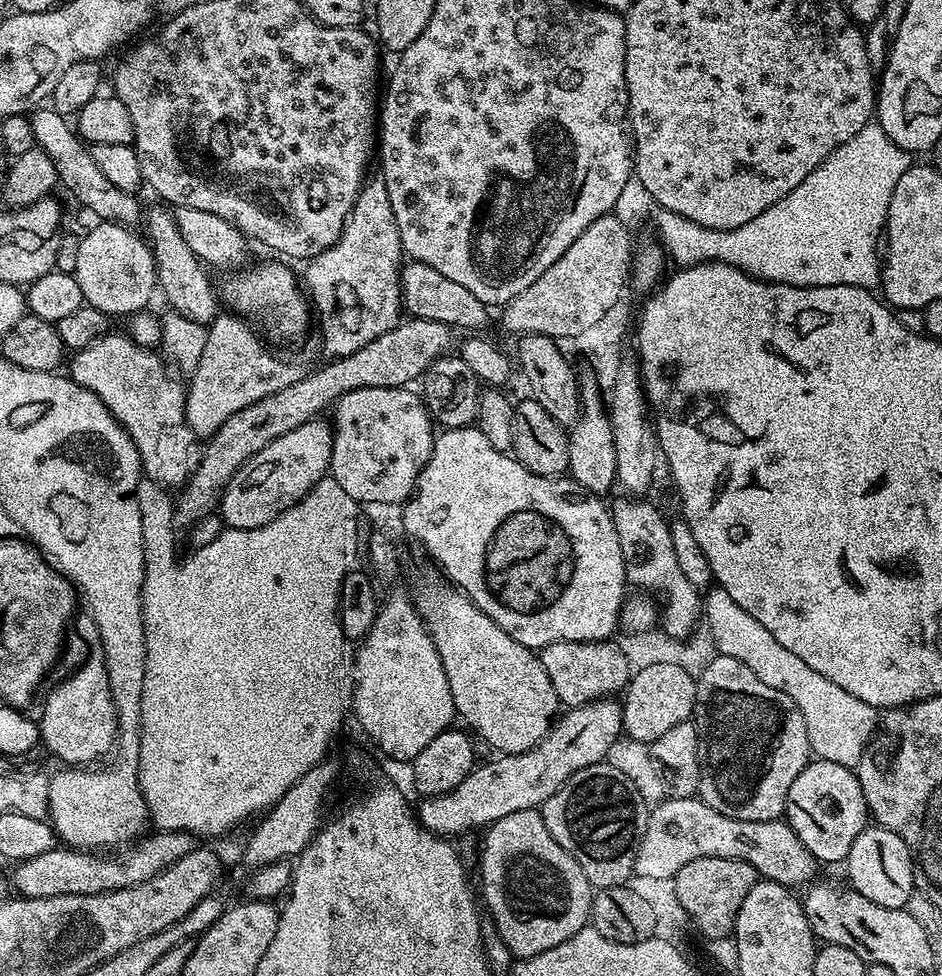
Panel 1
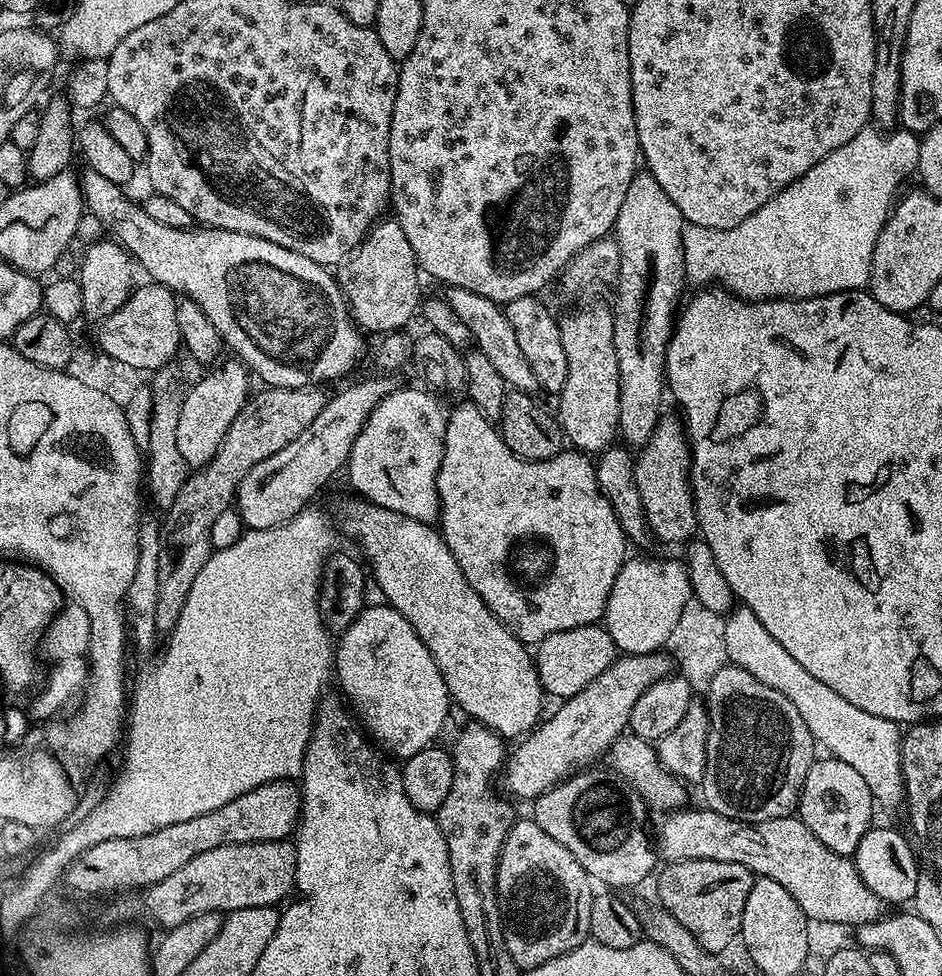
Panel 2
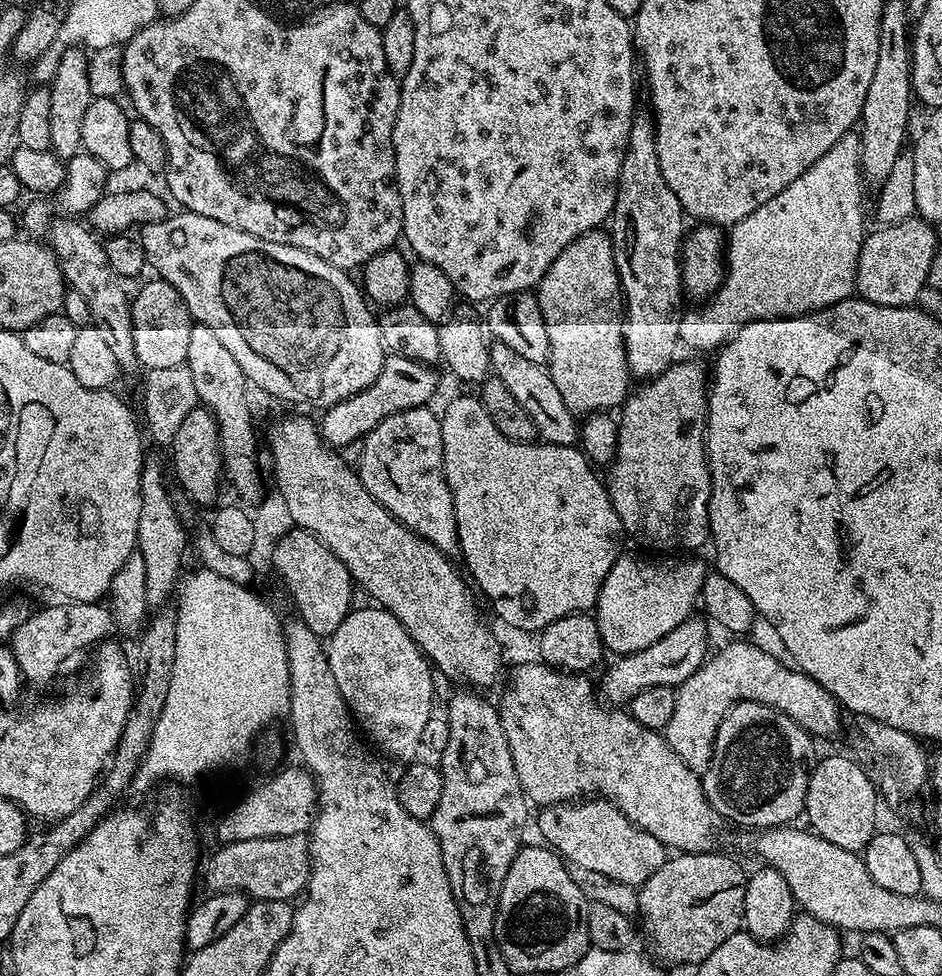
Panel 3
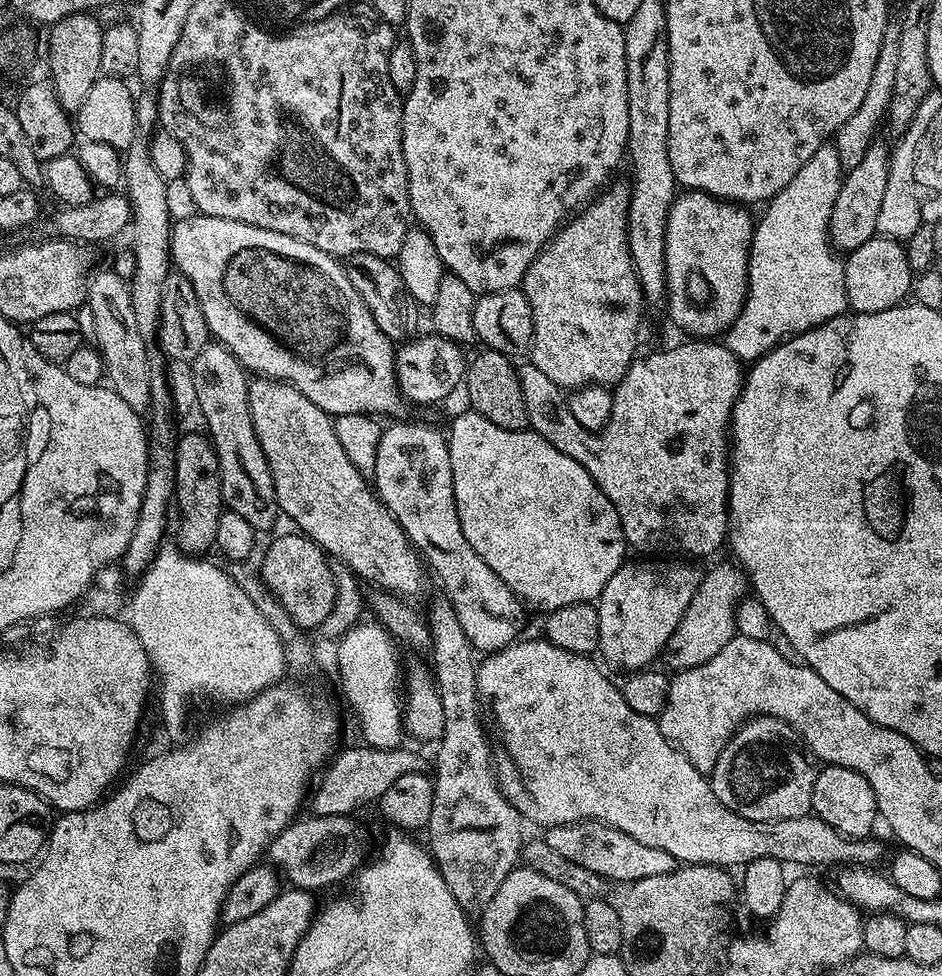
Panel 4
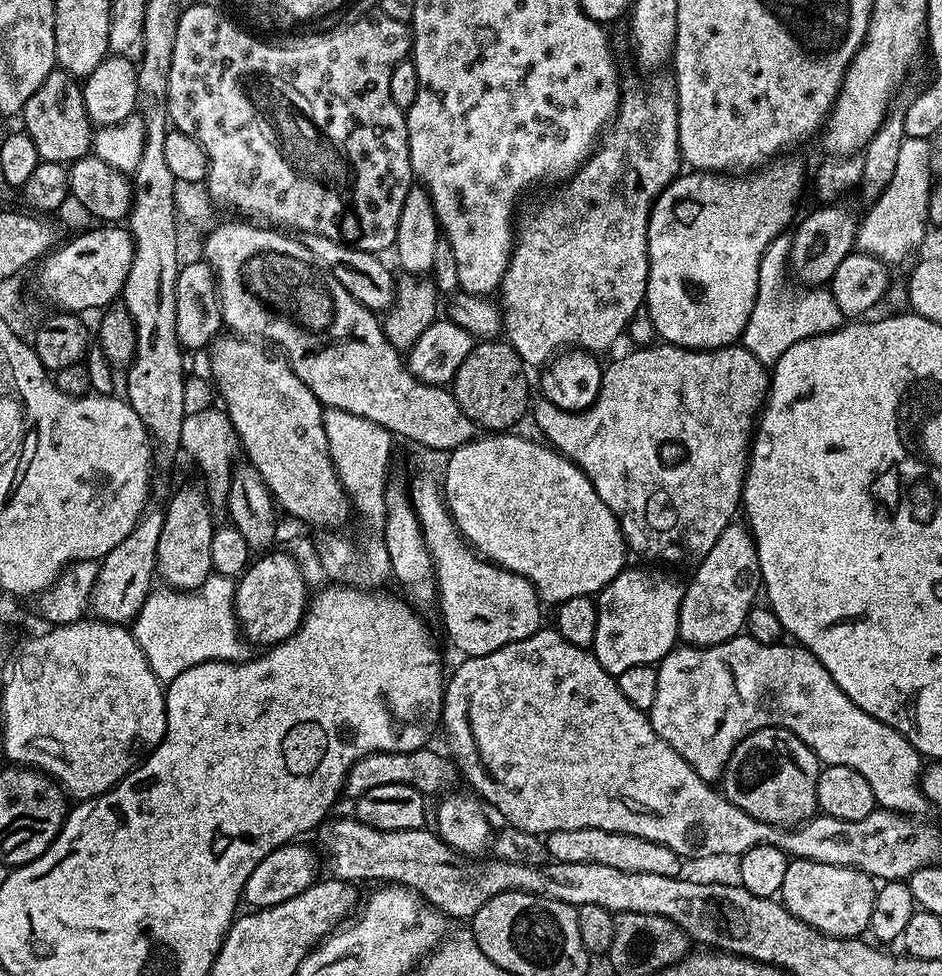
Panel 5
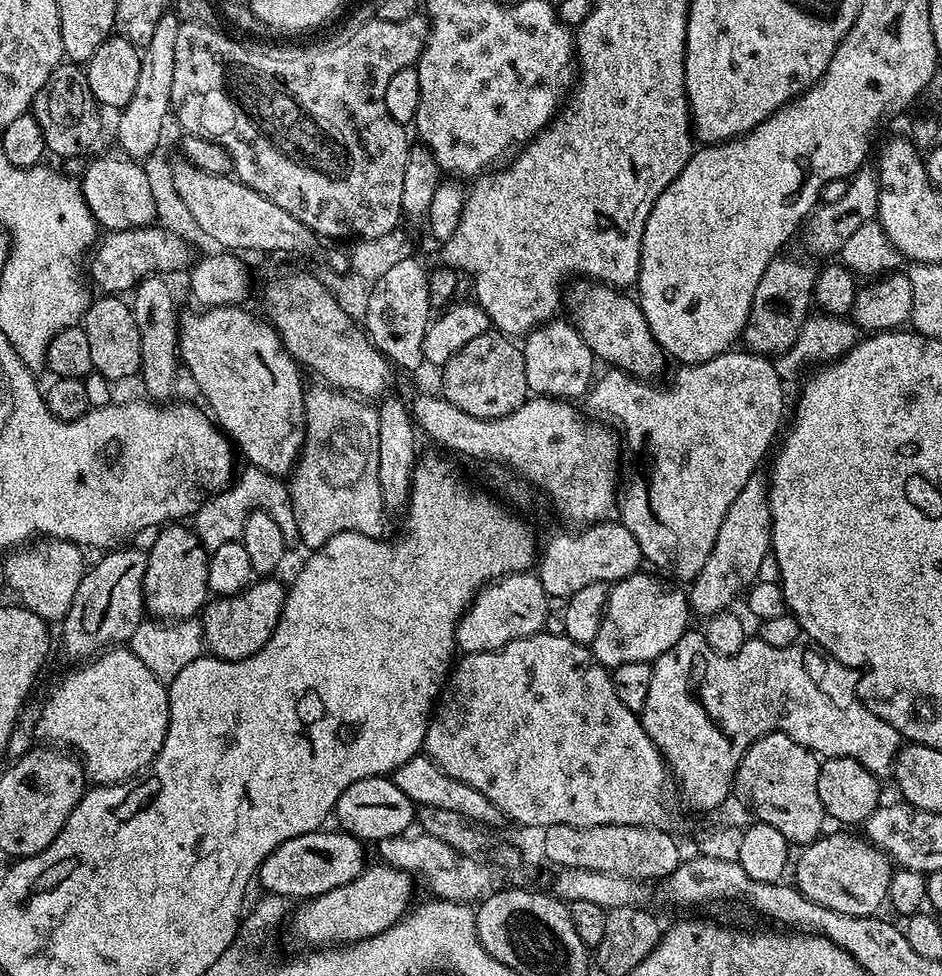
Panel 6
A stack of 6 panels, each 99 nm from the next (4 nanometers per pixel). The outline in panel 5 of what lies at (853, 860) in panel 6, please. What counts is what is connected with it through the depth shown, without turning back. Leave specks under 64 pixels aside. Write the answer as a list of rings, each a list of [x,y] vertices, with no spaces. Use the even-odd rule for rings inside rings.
[[[792,858],[786,866],[786,878],[782,878],[778,899],[787,912],[794,914],[794,918],[810,925],[818,932],[839,938],[860,938],[869,931],[868,923],[874,910],[877,887],[877,881],[857,868],[839,868],[826,862]]]

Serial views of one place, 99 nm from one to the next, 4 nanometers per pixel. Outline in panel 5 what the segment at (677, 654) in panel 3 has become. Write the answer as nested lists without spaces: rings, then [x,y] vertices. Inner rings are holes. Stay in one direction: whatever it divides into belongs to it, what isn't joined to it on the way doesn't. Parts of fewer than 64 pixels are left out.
[[[733,522],[722,530],[722,534],[718,534],[718,542],[714,542],[713,548],[710,550],[710,554],[706,554],[706,558],[700,561],[699,564],[695,565],[694,571],[696,572],[692,576],[692,581],[686,584],[684,588],[684,596],[681,598],[680,602],[680,629],[679,629],[679,639],[683,641],[685,645],[694,648],[709,648],[715,644],[721,644],[727,640],[732,640],[736,636],[741,635],[745,631],[746,625],[748,623],[748,611],[757,603],[756,592],[758,596],[758,589],[761,587],[760,583],[760,567],[758,566],[758,556],[756,554],[756,544],[752,540],[752,534],[748,531],[747,527],[743,523]]]

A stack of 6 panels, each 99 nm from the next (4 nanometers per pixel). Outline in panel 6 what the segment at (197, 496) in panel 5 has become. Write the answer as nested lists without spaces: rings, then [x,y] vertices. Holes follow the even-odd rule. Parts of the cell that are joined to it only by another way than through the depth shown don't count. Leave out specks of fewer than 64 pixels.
[[[172,522],[155,533],[156,541],[147,549],[148,565],[144,575],[144,607],[149,617],[160,622],[187,620],[195,617],[209,599],[209,553],[191,527]]]

